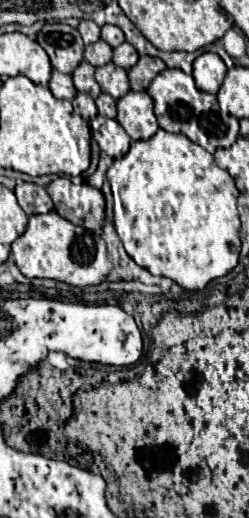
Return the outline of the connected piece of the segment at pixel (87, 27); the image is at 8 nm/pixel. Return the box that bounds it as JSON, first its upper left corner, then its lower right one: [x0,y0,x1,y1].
[77,20,99,44]

